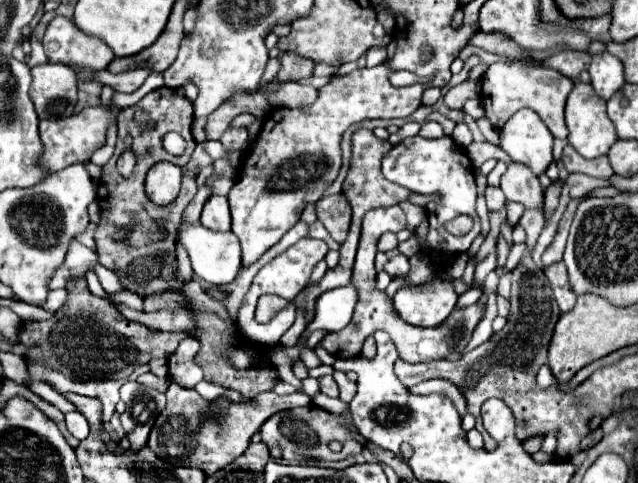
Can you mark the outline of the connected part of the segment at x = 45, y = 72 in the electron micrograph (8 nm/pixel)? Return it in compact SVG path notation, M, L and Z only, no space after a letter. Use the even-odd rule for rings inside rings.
M40 64L32 70L30 96L40 120L68 118L76 104L76 72L64 64Z

